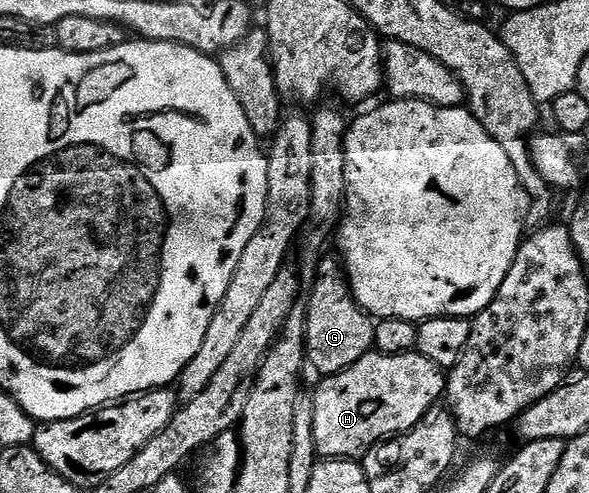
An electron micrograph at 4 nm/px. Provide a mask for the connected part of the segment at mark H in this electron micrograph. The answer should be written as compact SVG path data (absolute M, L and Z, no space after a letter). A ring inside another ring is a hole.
M371 352L344 372L323 377L312 399L319 459L358 460L387 438L407 434L443 397L446 379L443 367L417 352Z

